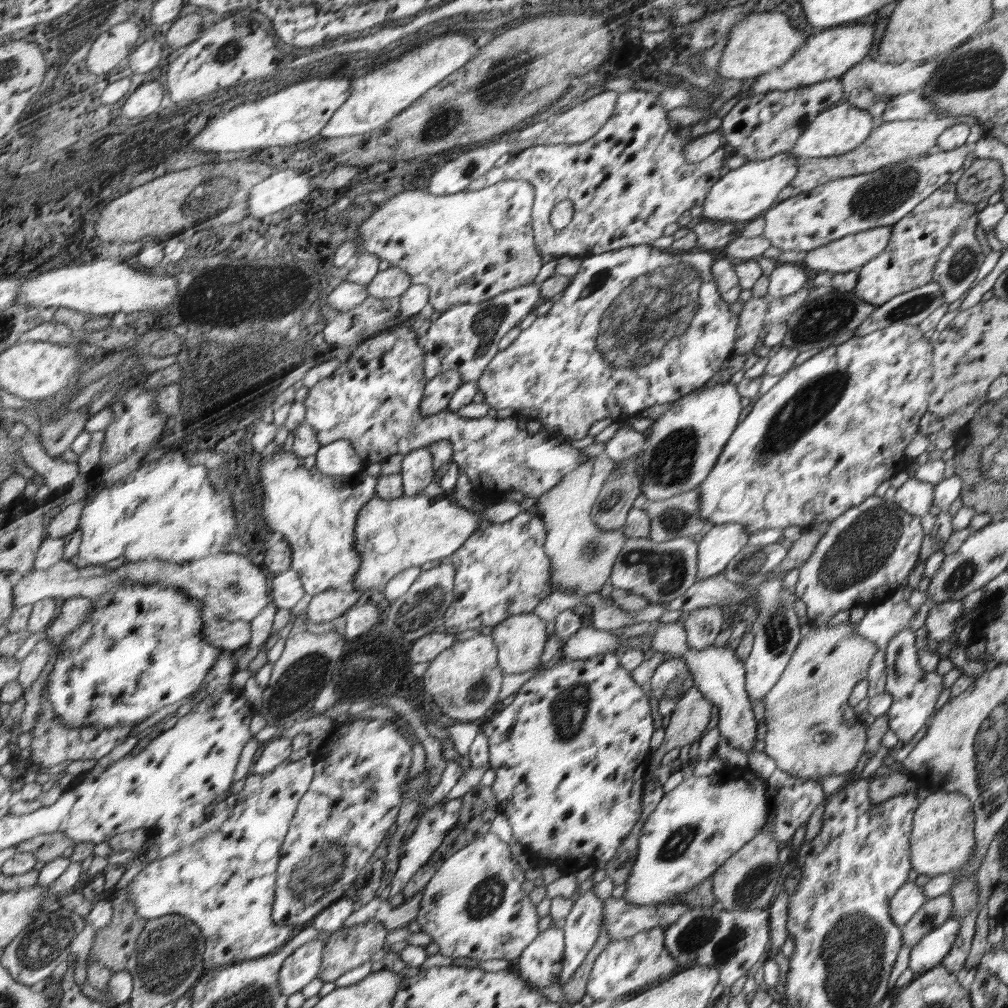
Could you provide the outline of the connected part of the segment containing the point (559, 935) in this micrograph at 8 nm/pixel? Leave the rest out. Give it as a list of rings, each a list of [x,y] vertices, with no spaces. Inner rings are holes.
[[[554,923],[540,933],[514,962],[513,969],[539,989],[557,982],[563,967],[565,938],[563,929]]]

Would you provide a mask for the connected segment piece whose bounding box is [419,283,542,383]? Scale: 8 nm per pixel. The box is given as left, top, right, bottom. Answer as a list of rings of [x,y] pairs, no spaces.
[[[533,283],[488,301],[452,306],[442,313],[440,318],[431,322],[430,328],[419,340],[424,352],[442,360],[443,372],[458,371],[462,383],[477,382],[499,352],[499,340],[506,332],[518,327],[518,322],[532,312],[536,300],[540,298],[538,294],[542,294],[540,287],[539,284]]]

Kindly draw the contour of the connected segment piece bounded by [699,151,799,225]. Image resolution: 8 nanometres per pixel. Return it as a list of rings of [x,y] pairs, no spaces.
[[[790,151],[766,160],[748,161],[744,166],[728,171],[712,185],[710,194],[702,204],[703,212],[699,219],[736,221],[743,225],[763,216],[774,206],[780,191],[796,178],[798,170],[798,159]]]

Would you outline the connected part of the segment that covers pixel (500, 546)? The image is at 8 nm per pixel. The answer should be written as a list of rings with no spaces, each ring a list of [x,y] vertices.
[[[530,512],[518,514],[509,522],[502,524],[489,524],[484,530],[479,530],[468,538],[467,542],[456,553],[452,553],[450,562],[454,565],[455,599],[448,605],[444,613],[443,625],[445,632],[455,634],[463,630],[481,629],[485,626],[496,626],[499,622],[506,621],[504,614],[522,614],[533,612],[540,601],[544,601],[550,592],[551,562],[544,552],[546,538],[545,524],[540,516]]]

